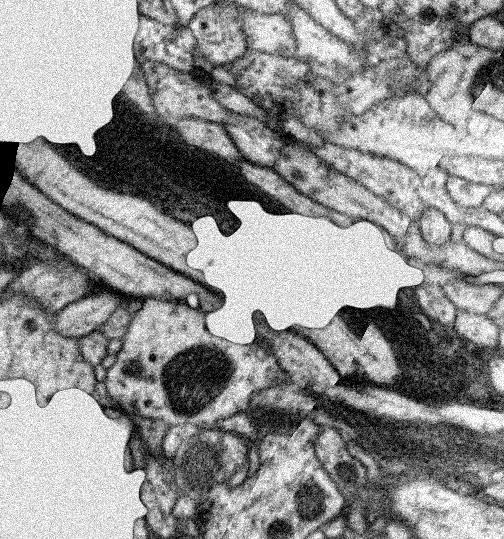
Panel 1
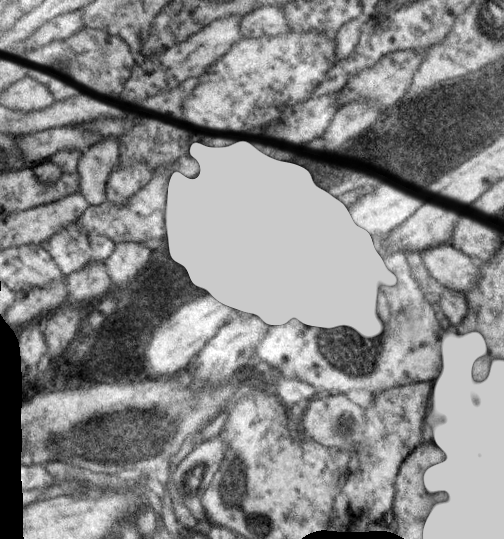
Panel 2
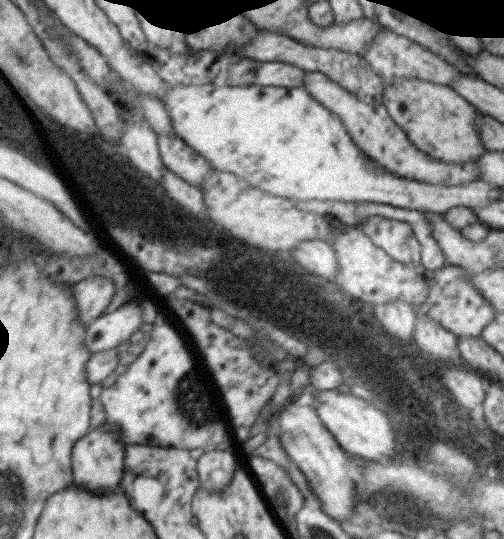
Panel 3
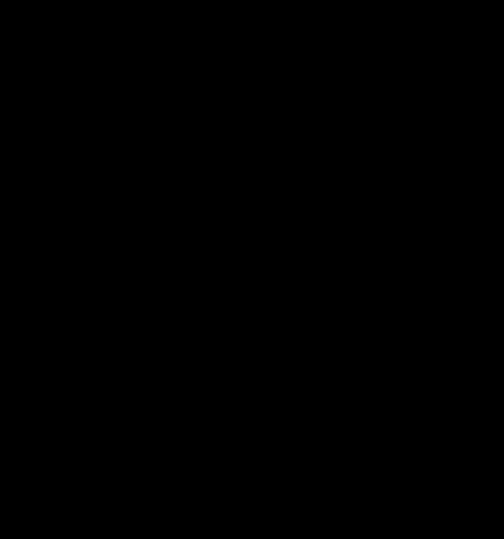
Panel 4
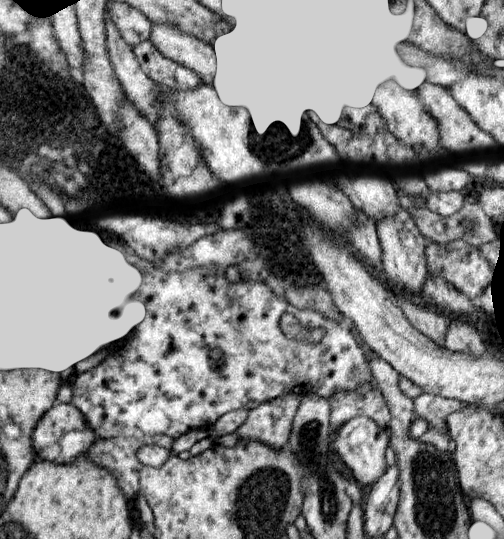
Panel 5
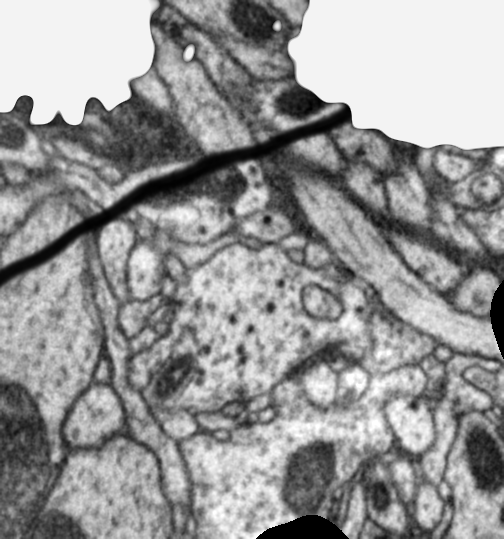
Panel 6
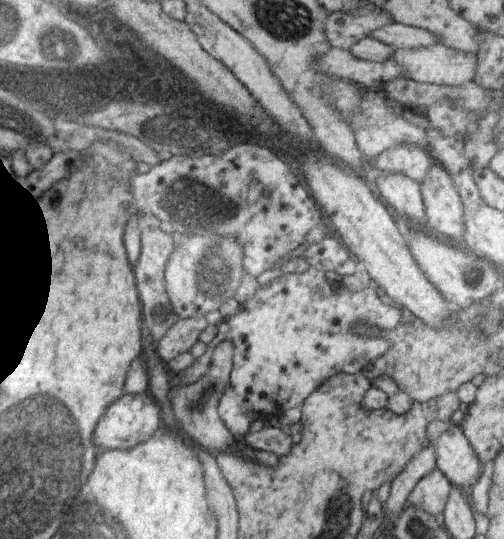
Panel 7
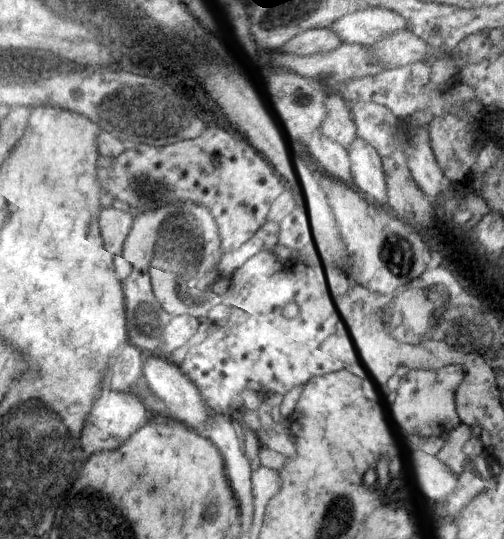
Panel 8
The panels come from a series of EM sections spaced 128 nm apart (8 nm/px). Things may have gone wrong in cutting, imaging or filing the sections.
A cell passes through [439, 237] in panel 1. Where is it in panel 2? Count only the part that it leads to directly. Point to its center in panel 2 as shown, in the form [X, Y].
[121, 182]

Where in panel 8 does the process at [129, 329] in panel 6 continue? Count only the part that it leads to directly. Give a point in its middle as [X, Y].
[179, 331]

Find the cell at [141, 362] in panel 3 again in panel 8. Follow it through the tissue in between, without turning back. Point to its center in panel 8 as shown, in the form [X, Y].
[267, 346]

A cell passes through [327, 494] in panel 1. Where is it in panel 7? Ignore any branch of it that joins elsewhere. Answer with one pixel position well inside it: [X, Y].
[302, 519]

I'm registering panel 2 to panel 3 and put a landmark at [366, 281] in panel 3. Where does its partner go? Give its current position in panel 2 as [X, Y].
[159, 209]

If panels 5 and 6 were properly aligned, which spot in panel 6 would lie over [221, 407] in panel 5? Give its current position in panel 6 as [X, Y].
[256, 385]

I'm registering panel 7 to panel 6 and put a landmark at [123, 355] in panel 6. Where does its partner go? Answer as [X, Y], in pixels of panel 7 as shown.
[157, 373]

